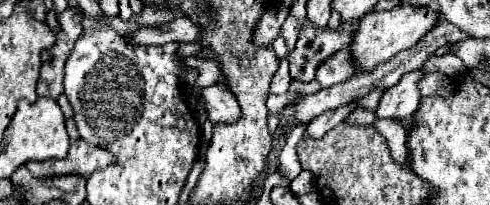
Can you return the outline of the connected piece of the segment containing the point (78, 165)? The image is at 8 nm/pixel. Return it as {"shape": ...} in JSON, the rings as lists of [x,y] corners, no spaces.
{"shape":[[[79,139],[69,147],[69,155],[65,159],[49,159],[43,163],[31,161],[27,163],[27,169],[43,179],[59,177],[59,175],[89,177],[97,169],[105,169],[109,163],[113,163],[113,155],[109,151],[101,147],[93,147]]]}

